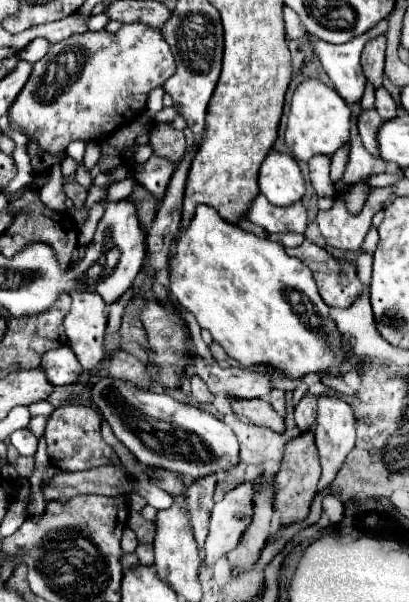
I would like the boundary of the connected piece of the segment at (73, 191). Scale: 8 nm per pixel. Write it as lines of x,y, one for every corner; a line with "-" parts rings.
63,180
63,190
65,190
65,194
67,194
67,198
71,198
73,200
73,204
75,204
75,208
81,208
83,204
85,204
85,200
87,200
87,190
79,184
79,182
75,182
75,180

